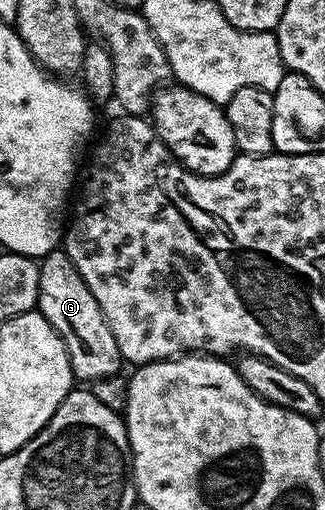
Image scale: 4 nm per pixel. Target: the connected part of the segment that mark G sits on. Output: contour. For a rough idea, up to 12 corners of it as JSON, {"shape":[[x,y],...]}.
{"shape":[[41,258],[37,312],[75,378],[119,376],[116,338],[76,263]]}

